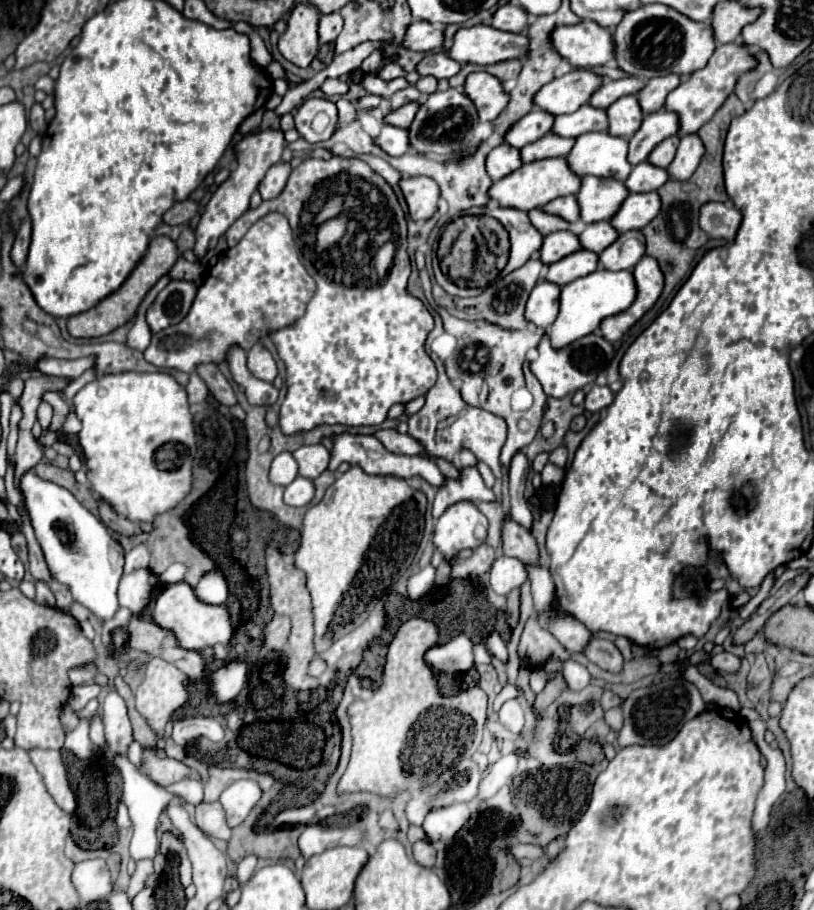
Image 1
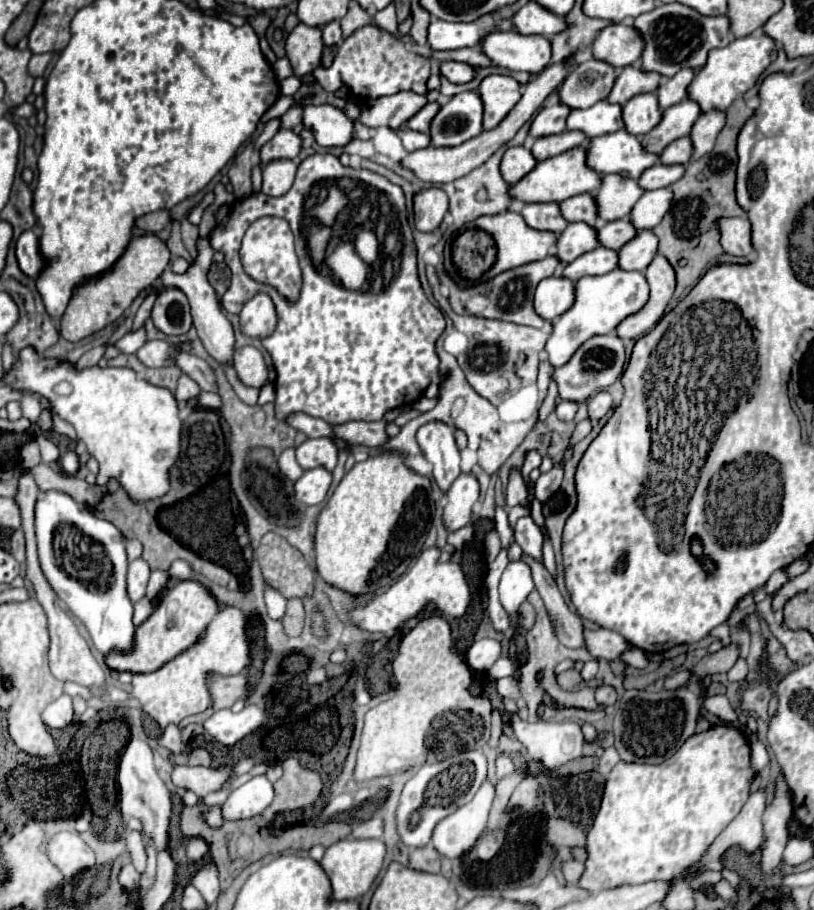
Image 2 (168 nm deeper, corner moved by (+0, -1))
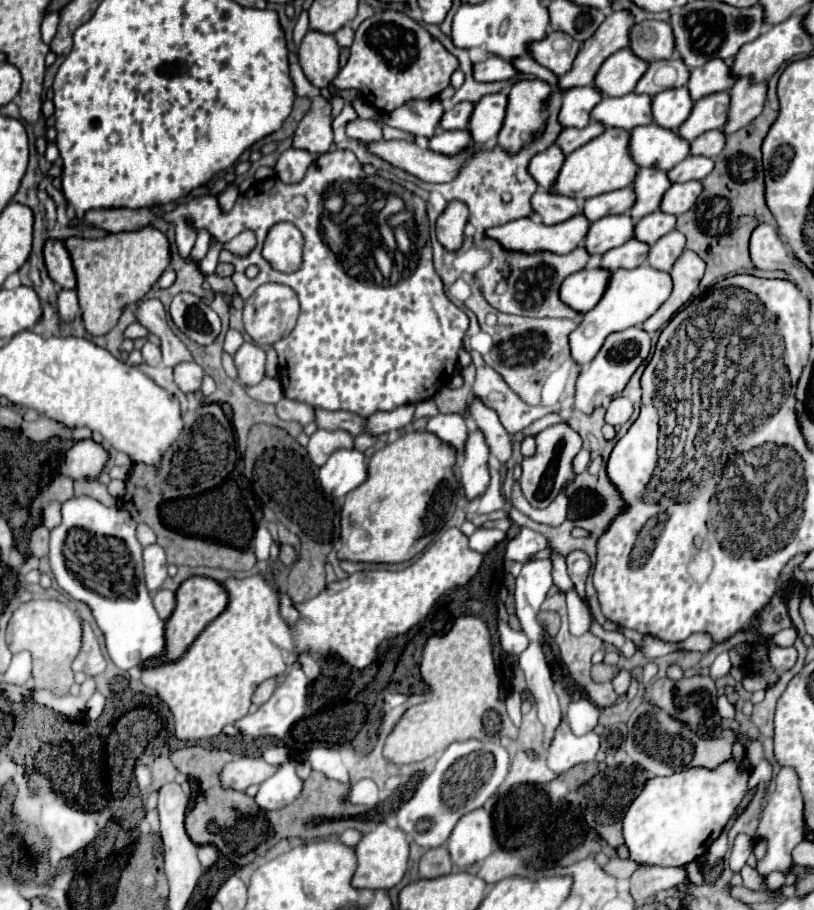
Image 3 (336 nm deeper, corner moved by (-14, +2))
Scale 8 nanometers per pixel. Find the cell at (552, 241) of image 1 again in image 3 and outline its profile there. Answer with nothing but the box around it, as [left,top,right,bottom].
[584,214,634,254]

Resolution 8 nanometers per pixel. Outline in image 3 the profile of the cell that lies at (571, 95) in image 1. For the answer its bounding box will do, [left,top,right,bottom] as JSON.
[594,48,648,96]

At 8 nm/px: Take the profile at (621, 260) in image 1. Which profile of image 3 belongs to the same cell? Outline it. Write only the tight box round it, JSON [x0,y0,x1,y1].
[648,230,686,272]

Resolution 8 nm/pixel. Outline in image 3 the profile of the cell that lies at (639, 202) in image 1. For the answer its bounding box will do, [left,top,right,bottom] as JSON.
[660,182,702,216]

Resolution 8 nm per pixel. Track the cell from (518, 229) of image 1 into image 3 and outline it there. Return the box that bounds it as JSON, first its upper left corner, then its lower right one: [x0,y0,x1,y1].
[484,214,590,254]

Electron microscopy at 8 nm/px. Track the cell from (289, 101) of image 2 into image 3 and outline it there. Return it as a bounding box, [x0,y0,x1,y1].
[346,118,382,144]

